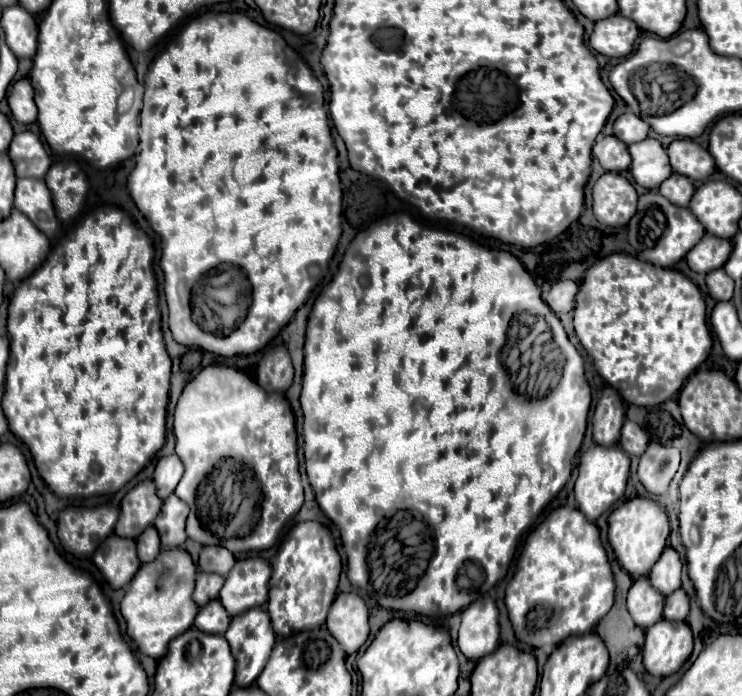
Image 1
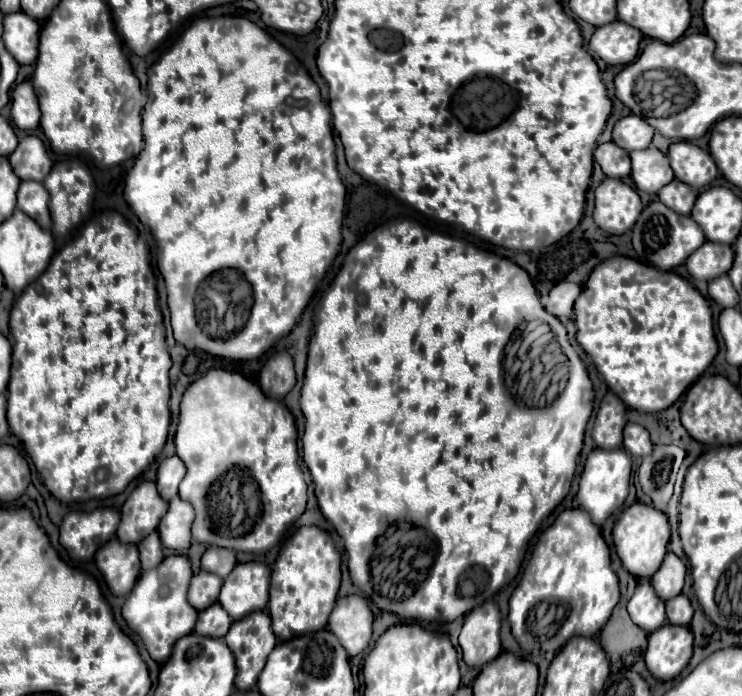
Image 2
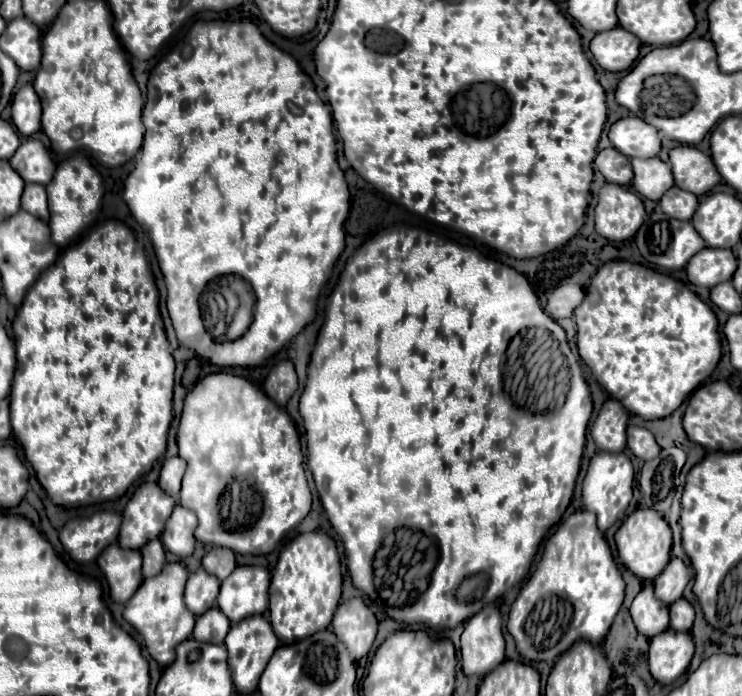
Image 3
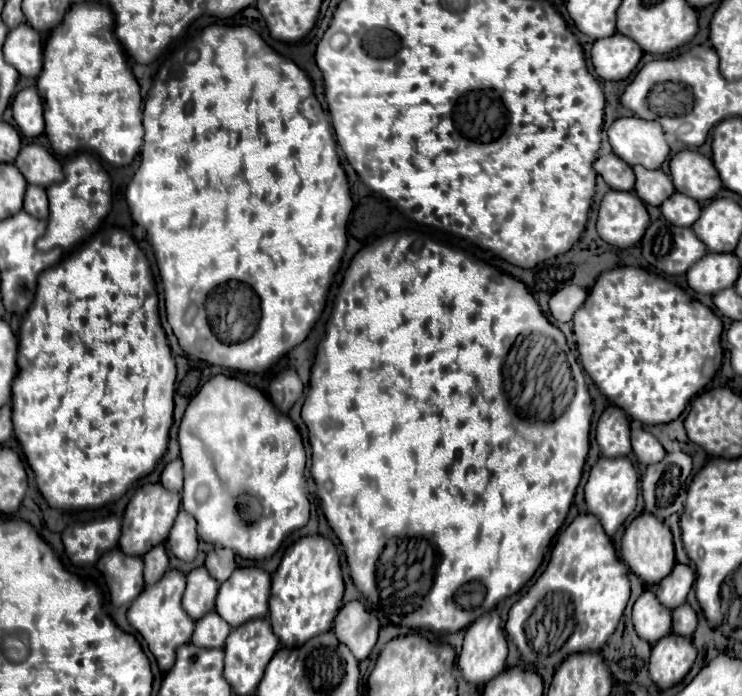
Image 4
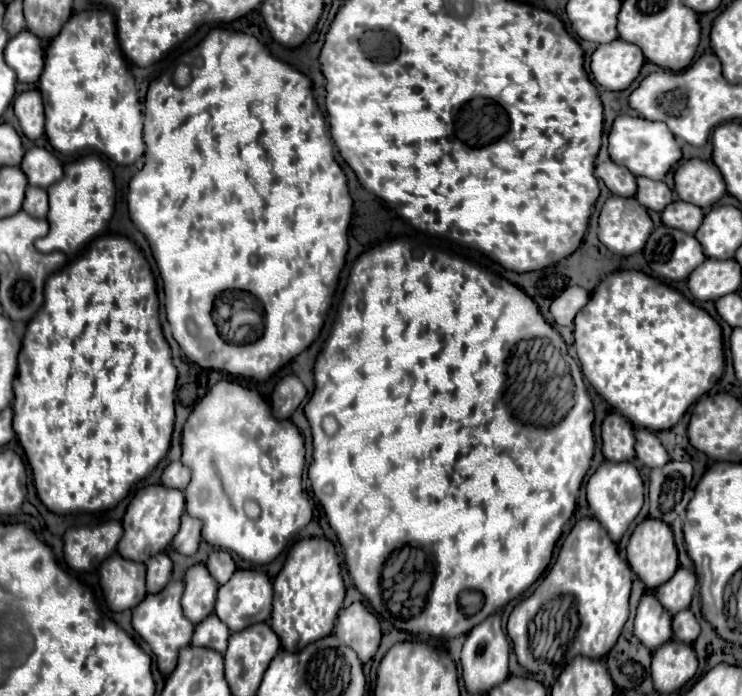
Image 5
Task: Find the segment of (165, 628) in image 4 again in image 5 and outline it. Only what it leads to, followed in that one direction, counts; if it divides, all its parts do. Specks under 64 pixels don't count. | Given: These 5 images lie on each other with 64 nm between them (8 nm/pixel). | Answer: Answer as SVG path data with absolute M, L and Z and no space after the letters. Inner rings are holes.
M172 580L160 594L148 594L132 610L132 626L144 638L144 642L150 646L150 650L154 652L154 656L158 660L158 670L164 676L172 674L172 668L176 668L180 648L190 646L192 632L194 632L194 624L184 616L182 606L180 606L182 592L184 592L184 584Z

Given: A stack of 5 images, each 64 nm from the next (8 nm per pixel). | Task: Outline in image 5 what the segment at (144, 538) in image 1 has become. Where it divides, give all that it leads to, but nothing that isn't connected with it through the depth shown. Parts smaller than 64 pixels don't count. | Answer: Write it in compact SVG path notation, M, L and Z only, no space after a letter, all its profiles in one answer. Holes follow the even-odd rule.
M156 554L146 562L146 568L148 568L146 572L148 594L156 594L172 578L172 560L166 554Z

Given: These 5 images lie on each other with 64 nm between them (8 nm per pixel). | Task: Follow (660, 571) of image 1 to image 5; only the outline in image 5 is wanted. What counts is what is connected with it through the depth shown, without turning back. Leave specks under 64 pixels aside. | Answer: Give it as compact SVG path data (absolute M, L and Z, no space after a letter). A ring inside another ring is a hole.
M678 568L674 578L662 584L654 592L654 596L660 600L660 604L664 604L664 608L668 608L668 612L678 614L680 610L690 606L694 590L696 590L696 574L692 570Z

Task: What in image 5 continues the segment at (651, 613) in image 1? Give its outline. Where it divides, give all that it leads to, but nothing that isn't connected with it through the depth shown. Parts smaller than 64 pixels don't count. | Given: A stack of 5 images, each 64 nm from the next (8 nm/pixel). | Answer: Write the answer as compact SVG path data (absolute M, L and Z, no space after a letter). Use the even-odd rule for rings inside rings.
M652 592L640 600L634 620L634 634L650 652L672 640L672 616Z

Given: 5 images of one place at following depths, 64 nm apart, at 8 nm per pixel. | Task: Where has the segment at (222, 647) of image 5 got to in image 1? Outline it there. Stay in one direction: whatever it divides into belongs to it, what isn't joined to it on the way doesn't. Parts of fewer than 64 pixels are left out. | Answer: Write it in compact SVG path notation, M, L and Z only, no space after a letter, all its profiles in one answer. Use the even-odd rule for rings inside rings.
M212 600L200 608L194 628L200 632L224 634L228 630L228 624L230 624L230 616L228 616L226 608L220 604L220 600Z

